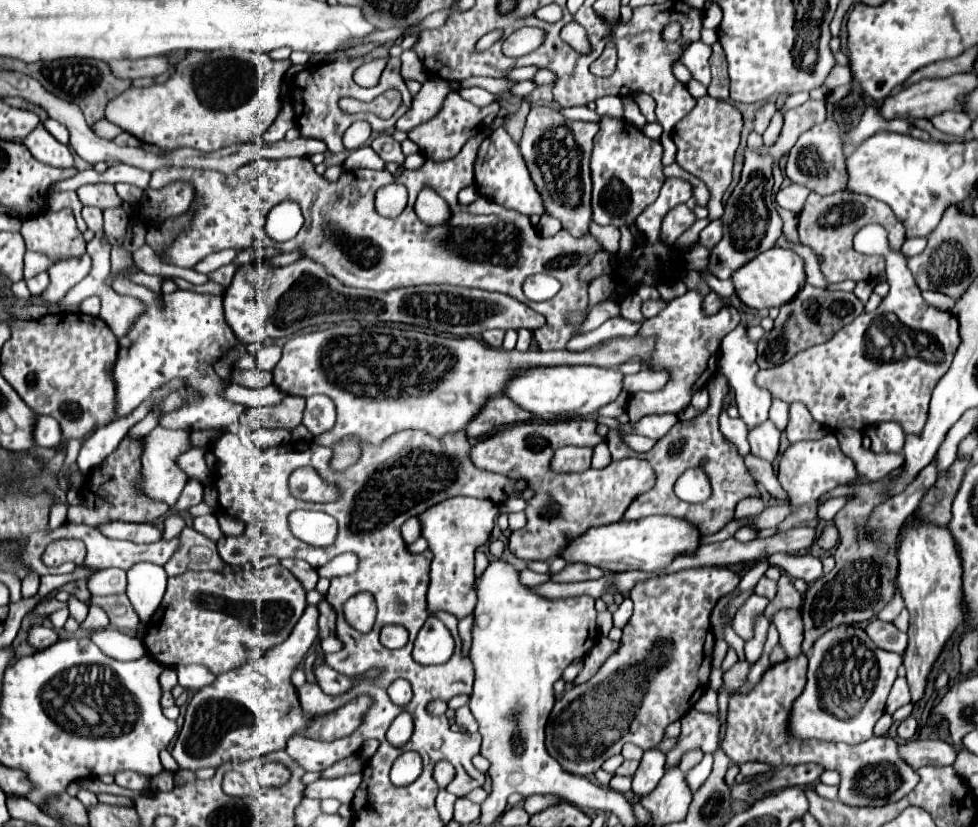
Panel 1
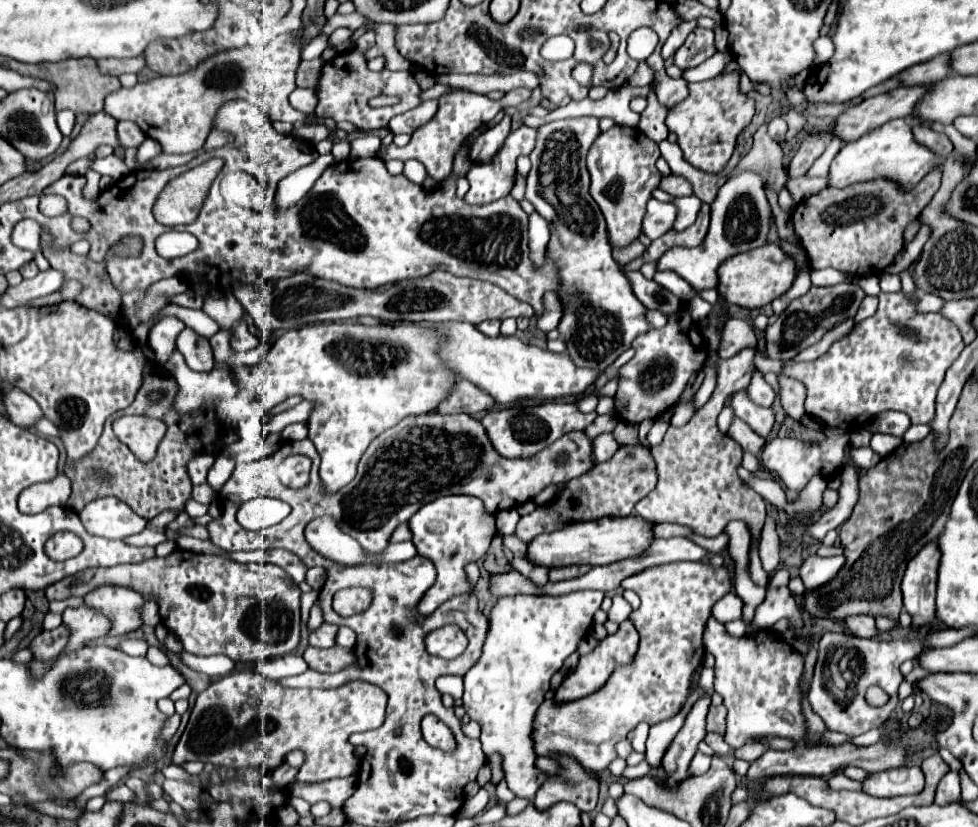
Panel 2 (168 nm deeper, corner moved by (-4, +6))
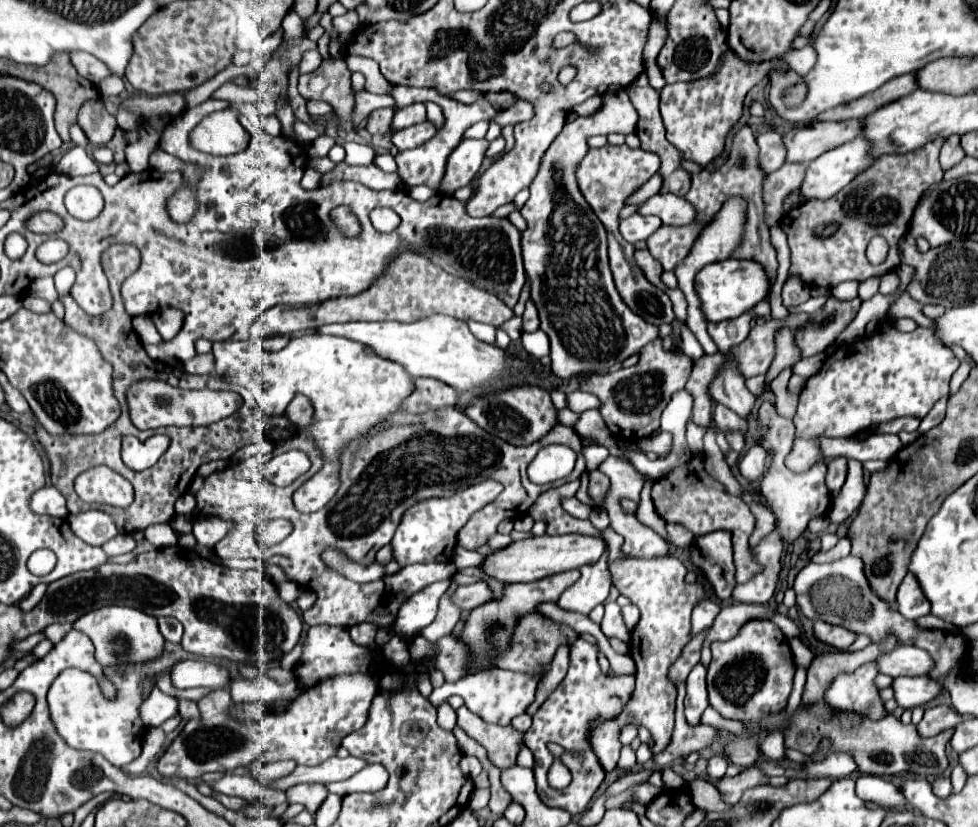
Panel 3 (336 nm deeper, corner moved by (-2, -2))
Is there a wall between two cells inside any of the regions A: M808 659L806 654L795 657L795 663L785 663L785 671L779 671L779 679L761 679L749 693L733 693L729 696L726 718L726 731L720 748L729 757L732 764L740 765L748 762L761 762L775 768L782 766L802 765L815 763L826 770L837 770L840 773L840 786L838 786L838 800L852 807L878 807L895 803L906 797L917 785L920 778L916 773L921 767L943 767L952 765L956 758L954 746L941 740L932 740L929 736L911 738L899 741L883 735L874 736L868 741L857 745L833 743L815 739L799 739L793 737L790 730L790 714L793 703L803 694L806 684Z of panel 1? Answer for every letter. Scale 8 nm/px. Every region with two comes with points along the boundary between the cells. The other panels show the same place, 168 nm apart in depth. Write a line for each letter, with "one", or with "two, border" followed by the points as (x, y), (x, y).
A: two, border (899, 741), (897, 743), (898, 755), (915, 770)

